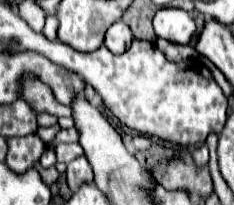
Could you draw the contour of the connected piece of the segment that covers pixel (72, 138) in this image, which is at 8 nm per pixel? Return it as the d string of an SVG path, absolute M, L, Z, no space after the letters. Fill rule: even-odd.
M73 126L70 129L62 129L56 135L55 139L51 143L51 148L55 149L59 143L73 143L78 141L78 131Z

